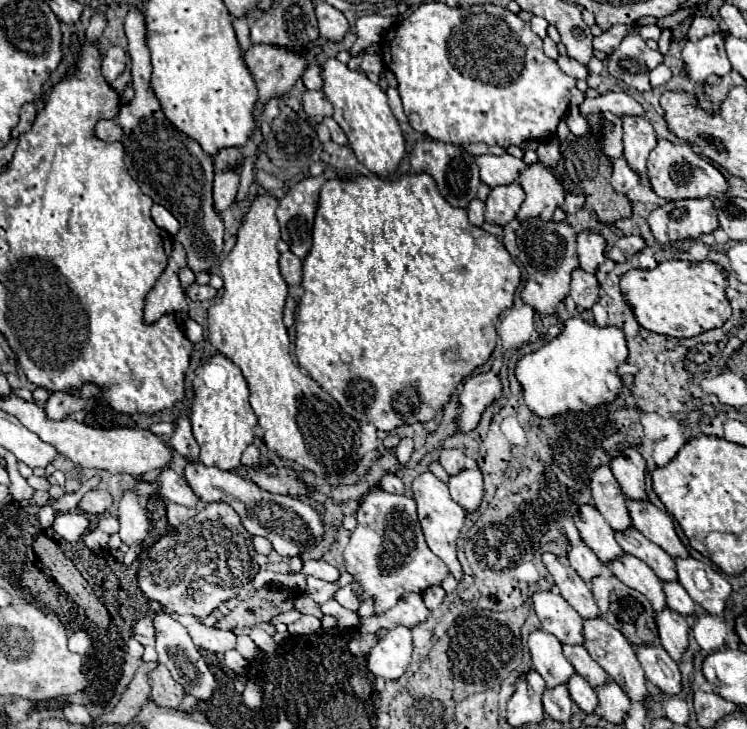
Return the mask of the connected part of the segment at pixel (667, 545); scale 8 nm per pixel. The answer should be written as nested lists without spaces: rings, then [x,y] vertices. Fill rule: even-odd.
[[[627,499],[627,509],[633,519],[633,527],[637,531],[641,531],[651,543],[661,547],[673,559],[689,557],[685,545],[681,543],[681,539],[675,533],[675,525],[673,525],[671,517],[665,511],[657,509],[649,501],[639,503],[639,501],[631,501],[631,499]]]

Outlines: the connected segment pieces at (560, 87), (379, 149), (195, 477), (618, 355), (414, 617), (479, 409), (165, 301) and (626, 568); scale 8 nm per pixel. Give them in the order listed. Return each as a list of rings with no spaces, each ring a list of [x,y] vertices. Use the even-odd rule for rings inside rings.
[[[423,3],[419,9],[415,9],[407,19],[403,19],[401,25],[395,25],[387,31],[383,43],[381,43],[381,57],[383,57],[383,63],[389,71],[393,71],[393,75],[397,77],[397,91],[399,91],[399,97],[403,101],[403,109],[405,109],[405,115],[409,117],[409,125],[431,137],[431,139],[437,139],[437,141],[443,141],[443,143],[453,143],[453,145],[469,145],[469,143],[487,143],[487,145],[501,145],[501,147],[509,147],[509,145],[521,145],[523,141],[543,141],[547,137],[553,137],[555,135],[555,129],[559,125],[559,121],[563,119],[563,115],[567,113],[567,107],[569,107],[569,89],[575,87],[575,79],[571,79],[569,75],[565,75],[557,61],[549,59],[545,53],[543,53],[543,41],[531,31],[529,23],[525,23],[521,17],[517,17],[515,13],[503,9],[503,7],[497,7],[497,5],[473,5],[469,7],[469,17],[463,15],[463,11],[459,7],[451,9],[447,7],[445,3]],[[495,37],[501,39],[501,43],[495,43]],[[493,45],[497,45],[497,55],[499,55],[499,61],[497,63],[491,63],[487,51],[493,51]]]
[[[335,57],[323,63],[323,81],[323,93],[335,109],[333,119],[345,131],[357,161],[379,177],[389,177],[391,173],[395,173],[405,155],[405,139],[397,119],[393,117],[387,105],[385,91],[365,73],[351,71],[345,63],[337,61]]]
[[[187,463],[185,479],[189,487],[199,495],[201,501],[213,503],[213,501],[225,501],[231,503],[231,507],[239,513],[243,519],[243,525],[251,535],[267,537],[273,543],[273,549],[283,557],[295,557],[307,553],[307,549],[313,549],[317,543],[325,537],[325,525],[311,505],[293,499],[289,495],[275,495],[269,491],[259,489],[255,483],[245,481],[233,471],[221,471],[217,467],[207,467],[203,463]]]
[[[567,319],[559,337],[539,351],[525,355],[515,369],[527,407],[537,417],[555,417],[569,411],[589,411],[613,403],[623,389],[617,367],[627,359],[627,341],[617,327],[597,327],[583,319]]]
[[[407,593],[407,595],[403,595],[403,599],[399,599],[399,603],[395,607],[391,607],[387,611],[387,615],[381,615],[379,619],[375,619],[375,617],[363,619],[359,629],[363,633],[375,633],[381,627],[395,629],[397,625],[413,629],[415,625],[423,623],[427,619],[427,615],[429,615],[429,611],[423,605],[423,597],[415,595],[415,593]]]
[[[483,371],[477,375],[471,375],[465,385],[463,393],[459,395],[461,403],[461,415],[459,415],[459,433],[467,433],[477,427],[483,411],[487,405],[491,405],[495,399],[503,395],[503,385],[497,373]]]
[[[175,241],[173,251],[167,261],[167,267],[161,273],[161,277],[157,279],[157,283],[145,303],[145,319],[149,323],[157,321],[161,315],[165,315],[169,311],[189,313],[185,293],[179,285],[179,269],[183,269],[185,265],[187,265],[187,257],[185,257],[183,245],[179,241]]]
[[[625,553],[623,557],[609,563],[609,571],[619,581],[623,581],[627,587],[643,593],[651,601],[651,605],[657,613],[661,613],[667,607],[659,577],[641,559],[635,559],[633,555]]]

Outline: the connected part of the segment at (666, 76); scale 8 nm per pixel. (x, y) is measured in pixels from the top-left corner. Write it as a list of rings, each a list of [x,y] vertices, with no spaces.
[[[659,65],[657,69],[651,71],[651,85],[653,85],[653,87],[663,85],[663,83],[667,83],[669,79],[671,79],[671,71],[669,71],[669,67],[665,67],[665,65]]]

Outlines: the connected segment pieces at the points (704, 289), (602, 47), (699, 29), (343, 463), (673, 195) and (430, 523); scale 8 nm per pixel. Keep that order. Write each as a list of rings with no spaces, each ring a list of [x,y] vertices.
[[[663,261],[655,269],[631,269],[621,277],[619,287],[637,323],[653,333],[677,339],[695,337],[721,327],[731,317],[731,307],[725,297],[727,279],[711,261]]]
[[[623,25],[613,27],[611,31],[605,31],[605,33],[601,33],[599,37],[595,37],[595,39],[593,39],[593,47],[595,47],[597,51],[603,51],[603,53],[611,55],[611,53],[619,47],[619,43],[621,43],[621,39],[625,37],[627,31],[629,31],[629,27],[623,27]]]
[[[695,15],[693,21],[691,21],[691,29],[689,29],[687,39],[689,41],[699,41],[701,37],[711,35],[715,31],[719,31],[719,27],[717,27],[717,21],[713,17],[699,17],[699,15]]]
[[[263,193],[247,211],[237,243],[221,263],[225,291],[209,309],[209,341],[217,353],[241,369],[269,451],[281,459],[297,461],[315,475],[345,475],[357,467],[359,425],[349,415],[343,415],[339,403],[289,357],[291,341],[283,325],[287,283],[277,265],[277,241],[281,237],[275,217],[277,205],[277,199]]]
[[[657,139],[657,147],[649,153],[647,169],[651,189],[665,201],[721,197],[729,189],[729,183],[725,181],[721,171],[715,169],[709,161],[705,161],[701,155],[693,153],[687,143],[671,143],[667,139]]]
[[[431,471],[419,475],[413,481],[413,497],[417,503],[417,513],[419,513],[419,523],[425,535],[425,541],[429,545],[429,549],[445,561],[445,565],[449,567],[451,575],[461,581],[463,571],[461,571],[461,563],[457,561],[457,537],[461,533],[461,527],[465,523],[465,511],[451,499],[449,489],[445,483],[441,483]]]

